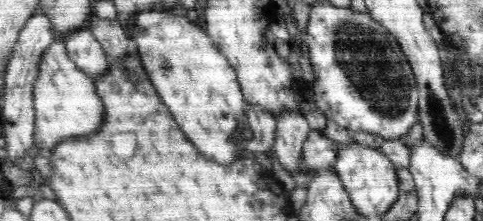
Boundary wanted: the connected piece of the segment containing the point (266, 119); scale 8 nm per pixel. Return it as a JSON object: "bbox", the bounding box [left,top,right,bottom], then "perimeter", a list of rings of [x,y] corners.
{"bbox":[244,103,276,157],"perimeter":[[[246,103],[246,120],[254,136],[247,141],[244,157],[248,156],[248,152],[265,152],[267,155],[272,151],[276,136],[275,116],[269,114],[262,106]]]}

